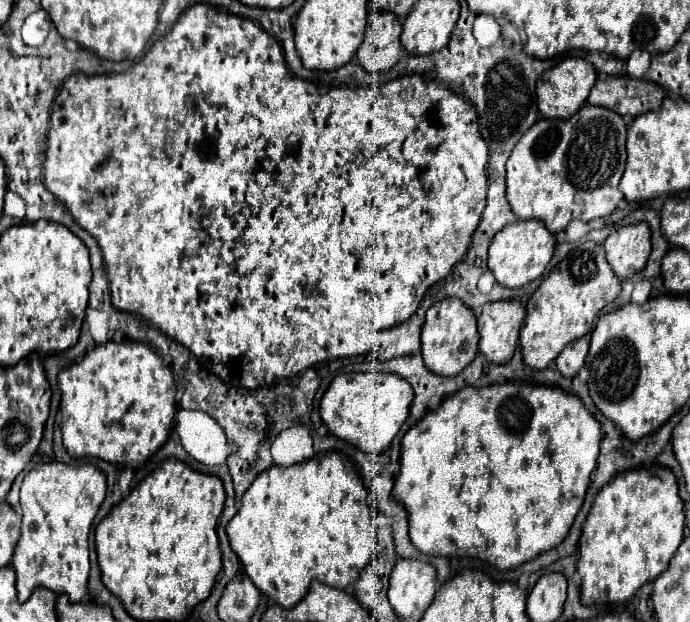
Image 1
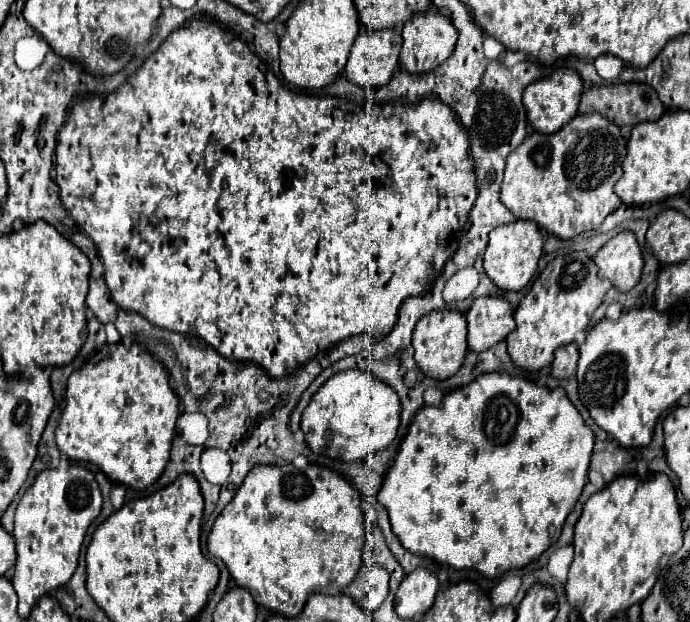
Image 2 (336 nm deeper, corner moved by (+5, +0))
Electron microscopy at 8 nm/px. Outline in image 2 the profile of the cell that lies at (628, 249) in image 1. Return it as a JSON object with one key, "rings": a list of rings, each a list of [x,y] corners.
{"rings":[[[620,231],[614,235],[596,255],[594,261],[600,275],[608,279],[618,291],[630,291],[642,273],[644,259],[632,231]]]}

